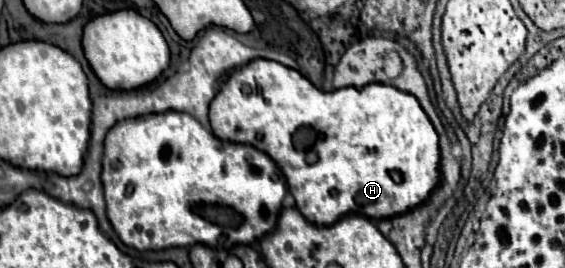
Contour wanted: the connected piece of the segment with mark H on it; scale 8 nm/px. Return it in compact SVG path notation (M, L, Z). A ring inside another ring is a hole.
M257 58L257 60L251 60L249 64L245 64L243 68L237 68L233 72L229 72L227 80L223 82L221 90L215 94L215 98L211 100L209 104L209 122L211 122L211 130L213 134L219 138L219 140L229 140L229 142L241 142L241 144L251 144L255 148L259 148L261 152L267 152L275 164L281 168L283 176L285 176L285 182L287 182L287 188L289 192L293 194L295 202L297 202L297 208L299 212L313 224L319 224L319 226L327 226L327 224L333 224L337 218L341 218L343 214L349 214L349 212L355 212L355 214L361 214L361 216L367 216L371 220L379 220L383 216L395 216L395 212L407 212L407 208L415 208L419 206L423 200L427 200L427 196L433 192L433 188L439 184L441 180L441 174L439 174L439 138L437 138L437 132L433 128L433 124L427 120L427 114L421 110L419 102L415 100L415 96L411 94L405 94L405 92L399 92L397 88L391 88L387 84L367 84L363 88L339 88L339 90L331 90L331 92L323 92L319 88L315 88L301 72L289 68L289 66L283 66L279 62L273 62L273 60L263 60L263 58ZM307 152L315 152L317 154L317 160L315 164L307 164L305 162L305 154ZM391 172L399 172L401 174L401 180L397 182L393 178Z

